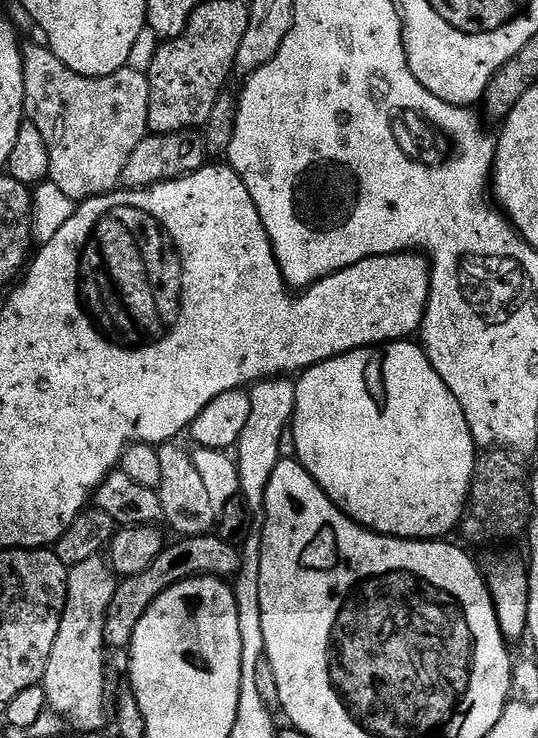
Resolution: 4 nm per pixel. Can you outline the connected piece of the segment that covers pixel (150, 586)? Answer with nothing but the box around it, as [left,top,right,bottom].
[104,534,241,649]

